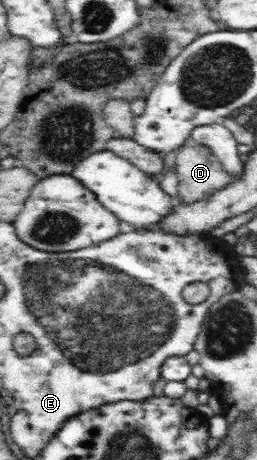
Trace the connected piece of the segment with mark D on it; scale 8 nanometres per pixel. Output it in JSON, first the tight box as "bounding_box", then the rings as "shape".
{"bounding_box":[174,143,234,204],"shape":[[[187,143],[176,151],[174,173],[178,182],[178,193],[181,203],[192,204],[212,196],[217,191],[227,188],[234,180],[223,168],[222,163],[212,152],[212,149],[203,144]]]}

